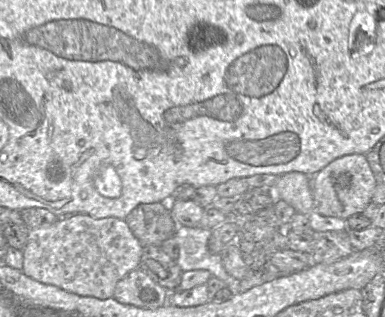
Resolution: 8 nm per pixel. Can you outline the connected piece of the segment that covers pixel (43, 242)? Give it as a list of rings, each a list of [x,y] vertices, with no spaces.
[[[76,214],[70,218],[32,228],[24,247],[22,272],[41,283],[57,286],[80,296],[98,299],[111,298],[116,284],[132,270],[139,268],[143,246],[132,234],[124,219],[107,217],[95,219],[87,214]]]

